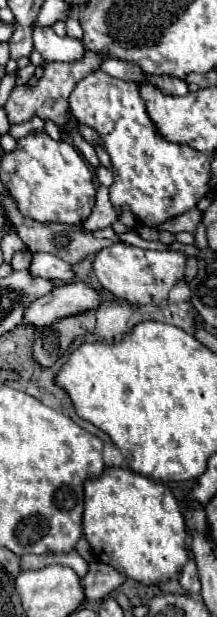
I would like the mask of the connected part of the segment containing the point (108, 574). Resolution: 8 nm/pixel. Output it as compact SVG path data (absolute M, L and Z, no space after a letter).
M91 561L89 573L81 579L85 599L87 601L103 601L123 583L123 579L125 577L121 573L117 573L113 567L105 565L105 563Z

